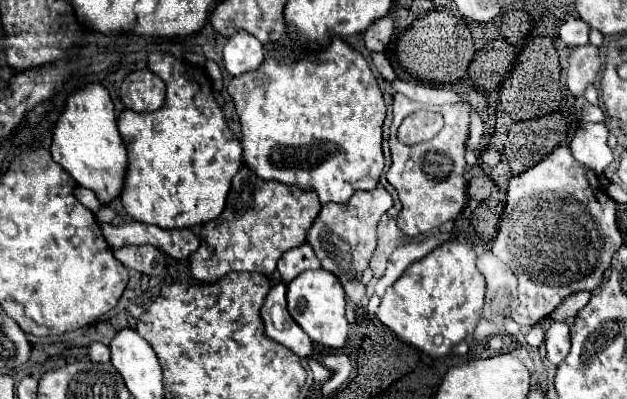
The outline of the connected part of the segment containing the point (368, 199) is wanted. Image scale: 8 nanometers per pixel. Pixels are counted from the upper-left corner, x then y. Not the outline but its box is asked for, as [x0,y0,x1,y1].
[307,184,393,304]

